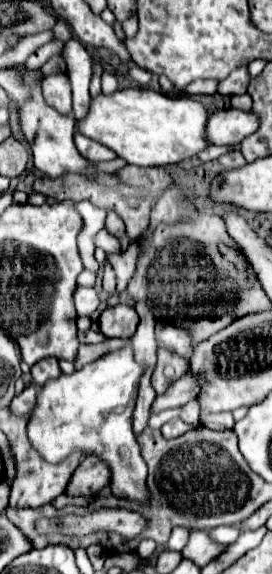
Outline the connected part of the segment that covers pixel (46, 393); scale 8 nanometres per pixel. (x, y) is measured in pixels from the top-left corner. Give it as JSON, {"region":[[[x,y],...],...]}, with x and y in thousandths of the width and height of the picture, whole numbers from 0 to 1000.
{"region":[[[449,606],[434,613],[404,613],[353,631],[309,638],[301,645],[279,645],[265,655],[213,655],[199,662],[176,662],[140,679],[140,697],[125,714],[103,728],[103,770],[118,780],[184,808],[213,808],[243,801],[257,791],[338,791],[360,794],[375,805],[404,815],[404,857],[426,864],[471,864],[485,871],[537,871],[537,805],[515,794],[507,770],[485,753],[485,718],[500,707],[500,686],[507,686],[507,662],[522,655],[522,634],[507,634],[485,620],[485,606]]]}

